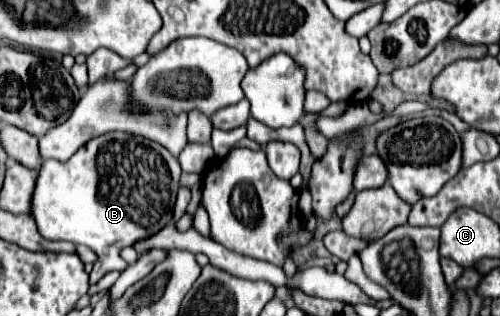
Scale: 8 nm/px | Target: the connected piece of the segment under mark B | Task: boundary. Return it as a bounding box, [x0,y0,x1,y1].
[30,131,182,285]

